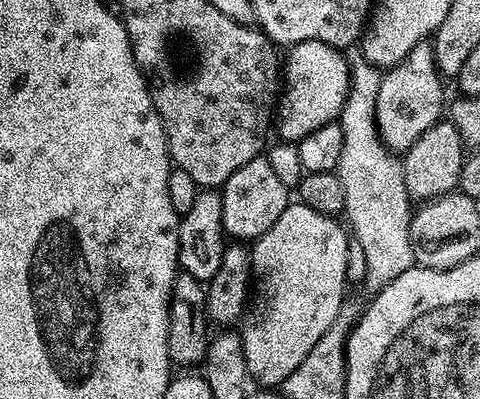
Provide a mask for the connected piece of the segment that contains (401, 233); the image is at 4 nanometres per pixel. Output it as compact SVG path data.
M360 64L351 71L348 98L338 121L344 139L338 173L346 191L344 214L348 218L351 237L362 246L366 256L366 272L362 281L368 292L381 290L386 283L413 269L410 228L413 211L406 192L401 159L384 145L376 127L376 97L382 74L377 67Z

